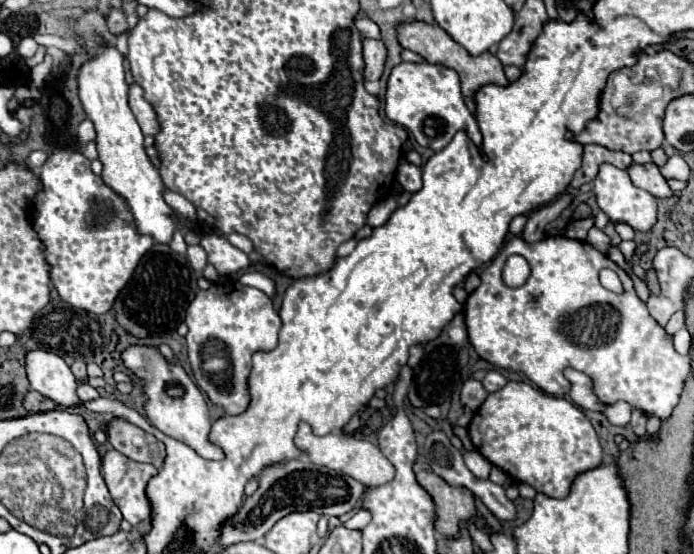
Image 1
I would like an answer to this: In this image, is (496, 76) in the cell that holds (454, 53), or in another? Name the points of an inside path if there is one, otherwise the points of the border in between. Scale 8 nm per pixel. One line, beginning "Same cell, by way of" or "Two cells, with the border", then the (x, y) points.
Same cell, by way of (480, 73)

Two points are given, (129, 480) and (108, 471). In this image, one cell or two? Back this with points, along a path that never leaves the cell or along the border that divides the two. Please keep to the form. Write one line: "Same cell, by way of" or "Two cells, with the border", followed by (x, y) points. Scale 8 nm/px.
Same cell, by way of (114, 488)

